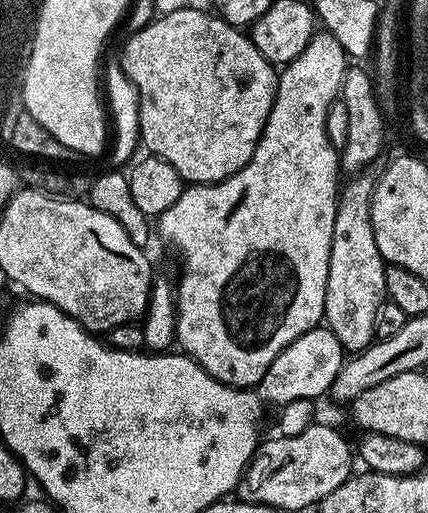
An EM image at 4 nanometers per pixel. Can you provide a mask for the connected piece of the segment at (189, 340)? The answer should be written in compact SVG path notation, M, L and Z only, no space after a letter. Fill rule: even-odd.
M317 30L309 38L309 46L293 58L293 62L282 65L275 85L275 101L271 107L271 113L267 124L263 127L263 137L257 142L253 150L253 158L237 174L233 174L224 180L218 180L215 184L192 184L184 187L181 198L169 206L157 218L157 232L164 236L173 247L179 251L183 259L183 277L177 280L175 293L176 328L175 339L178 347L191 359L196 360L201 367L213 378L217 378L223 384L231 384L235 388L254 388L260 384L263 376L269 370L273 358L289 346L301 334L320 327L325 310L325 290L329 278L329 250L333 242L333 218L335 217L335 202L341 187L341 156L329 142L327 133L327 115L329 106L339 96L339 87L343 84L343 76L349 67L347 51L325 30Z

